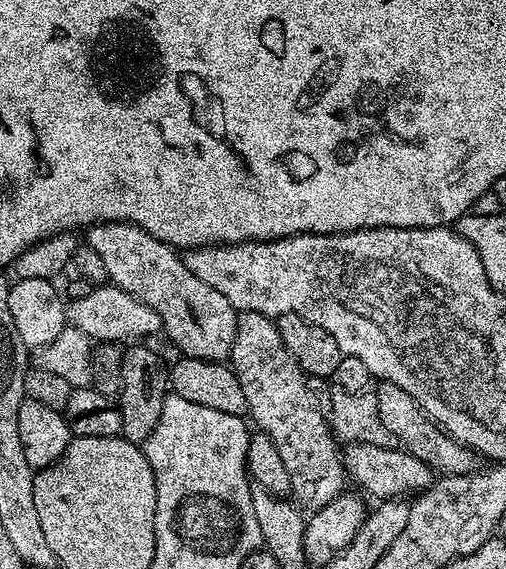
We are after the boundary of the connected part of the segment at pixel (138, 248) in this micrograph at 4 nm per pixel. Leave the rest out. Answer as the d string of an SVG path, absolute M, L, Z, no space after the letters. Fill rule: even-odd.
M99 221L85 230L85 244L90 245L93 250L104 259L104 267L107 268L109 284L114 285L117 289L123 289L128 295L132 295L136 299L140 299L148 307L152 307L152 311L156 311L156 315L160 315L162 327L165 336L170 336L174 340L175 345L182 349L180 350L187 357L199 357L205 361L221 361L225 362L232 351L232 343L236 339L236 327L238 326L239 310L232 307L232 303L228 303L228 299L224 299L224 295L220 295L220 291L216 291L213 287L208 287L208 283L203 283L201 279L196 279L196 275L192 275L192 271L188 271L185 260L176 252L174 246L165 245L160 239L156 239L152 235L148 235L148 231L144 231L140 227L136 227L127 221Z

